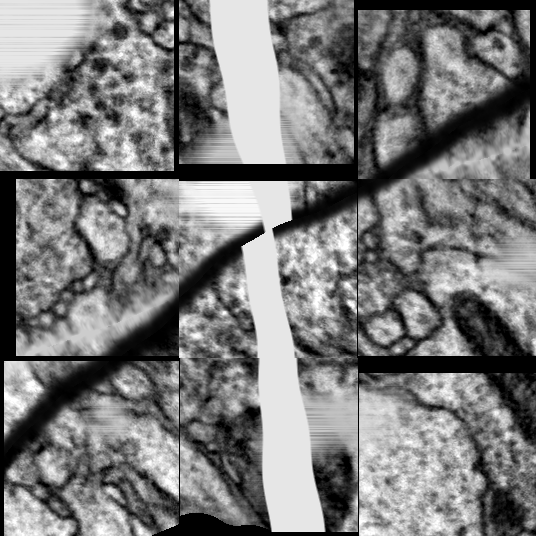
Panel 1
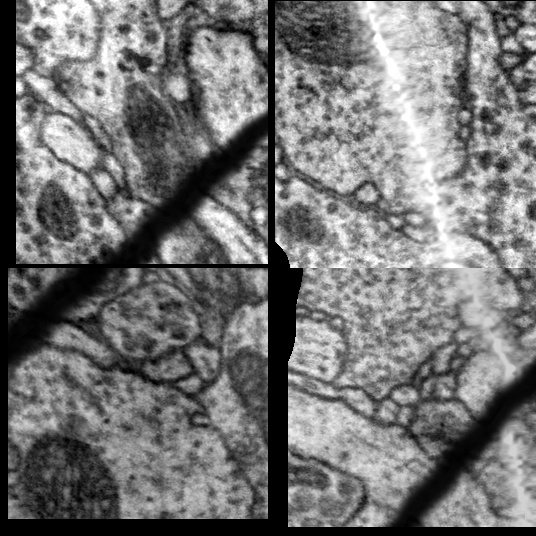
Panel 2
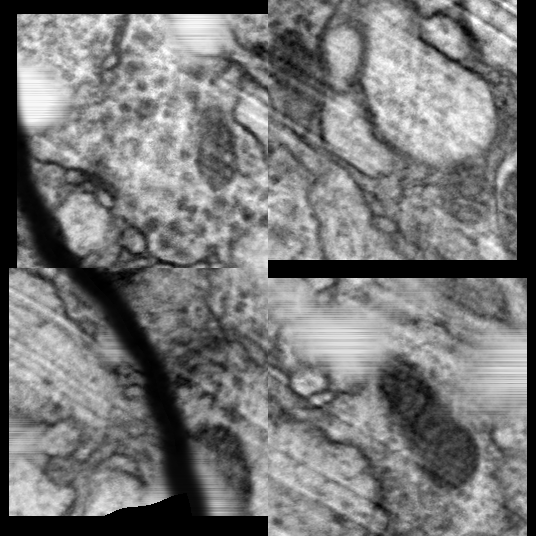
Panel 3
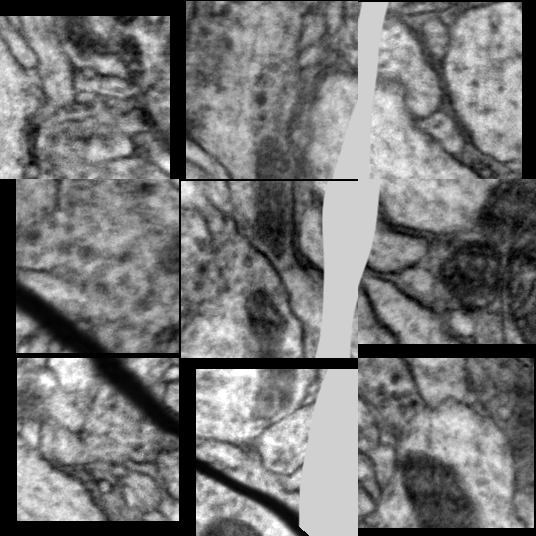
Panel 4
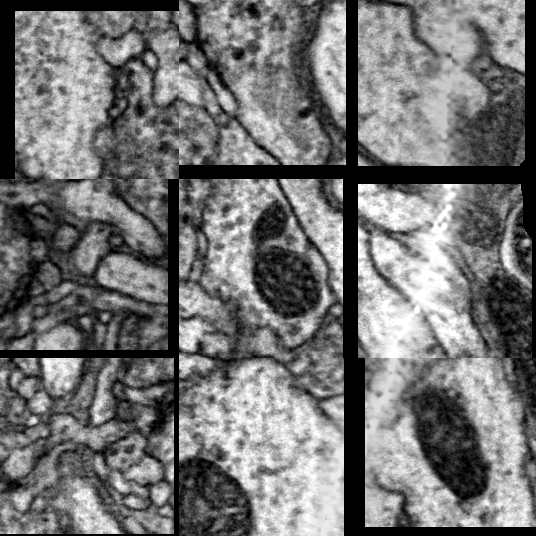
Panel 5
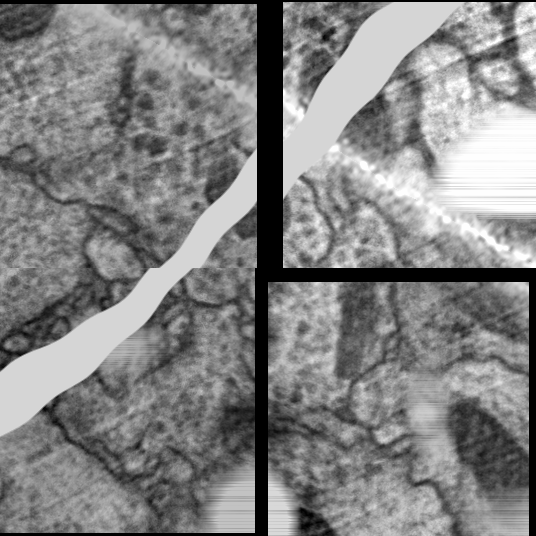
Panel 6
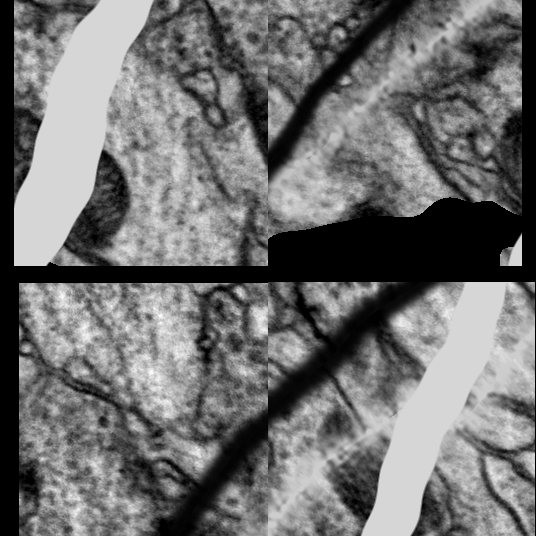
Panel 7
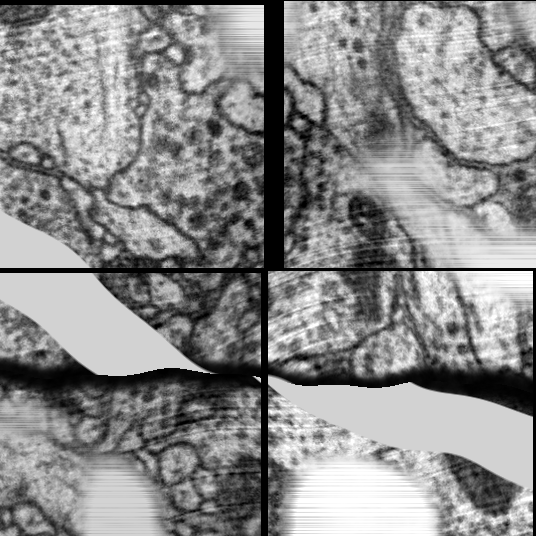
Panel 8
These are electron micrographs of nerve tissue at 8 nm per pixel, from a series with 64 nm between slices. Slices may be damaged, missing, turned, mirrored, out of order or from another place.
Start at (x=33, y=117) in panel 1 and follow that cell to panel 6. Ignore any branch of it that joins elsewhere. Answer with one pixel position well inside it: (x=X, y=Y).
(x=55, y=173)

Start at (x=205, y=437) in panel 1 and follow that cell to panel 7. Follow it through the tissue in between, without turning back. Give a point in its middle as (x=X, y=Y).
(x=460, y=151)

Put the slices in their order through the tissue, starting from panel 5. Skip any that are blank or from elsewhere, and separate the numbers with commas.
5, 7, 8, 4, 2, 6, 3, 1

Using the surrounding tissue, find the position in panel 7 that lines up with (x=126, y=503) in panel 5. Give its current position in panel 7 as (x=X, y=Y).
(x=449, y=154)

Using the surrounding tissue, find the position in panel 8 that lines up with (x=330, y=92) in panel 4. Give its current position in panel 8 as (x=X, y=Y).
(x=419, y=25)

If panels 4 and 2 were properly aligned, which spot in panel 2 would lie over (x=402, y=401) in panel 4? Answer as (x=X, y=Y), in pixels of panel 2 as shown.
(x=229, y=300)

